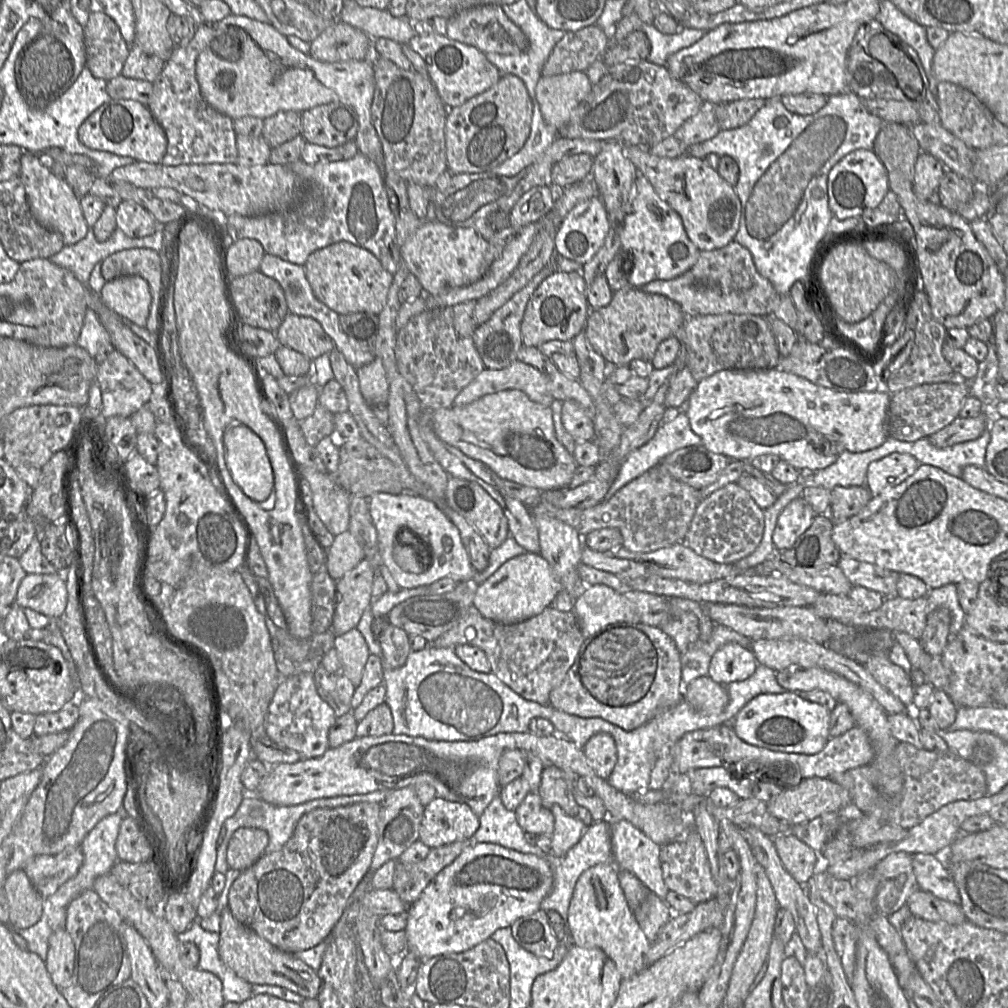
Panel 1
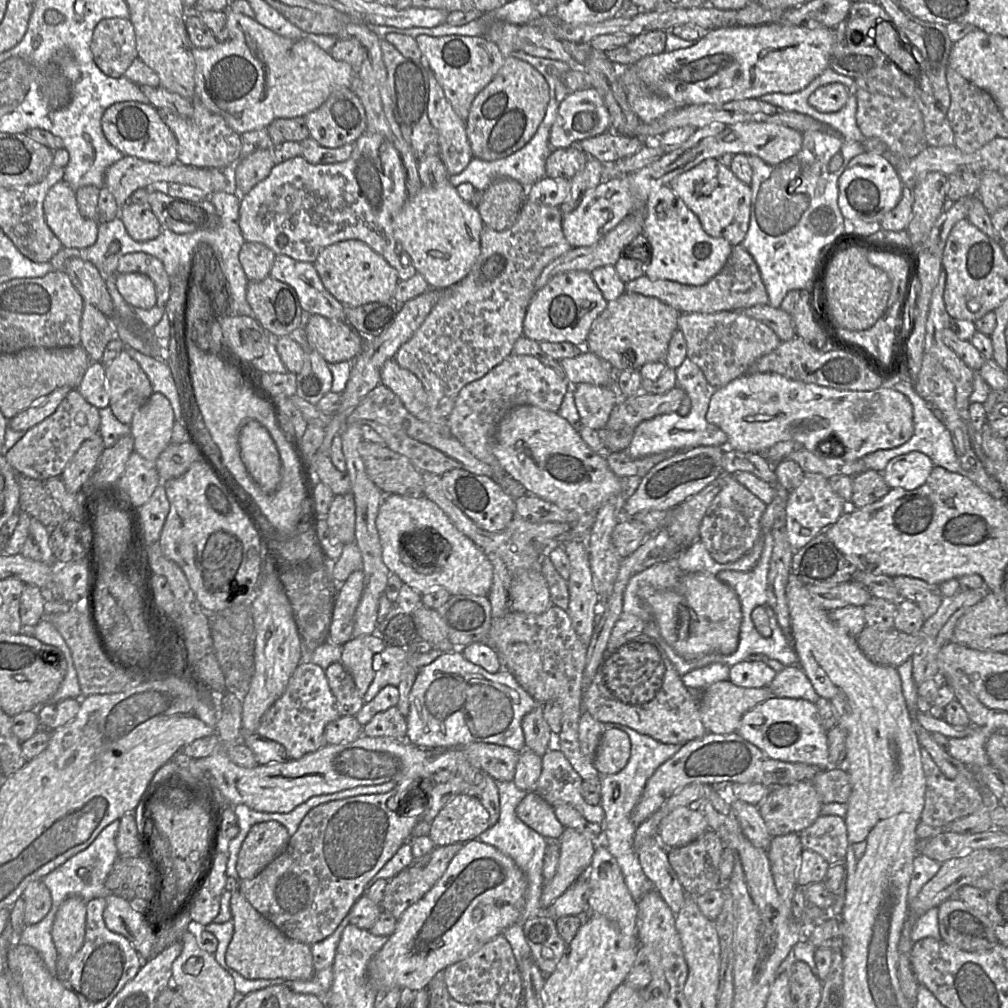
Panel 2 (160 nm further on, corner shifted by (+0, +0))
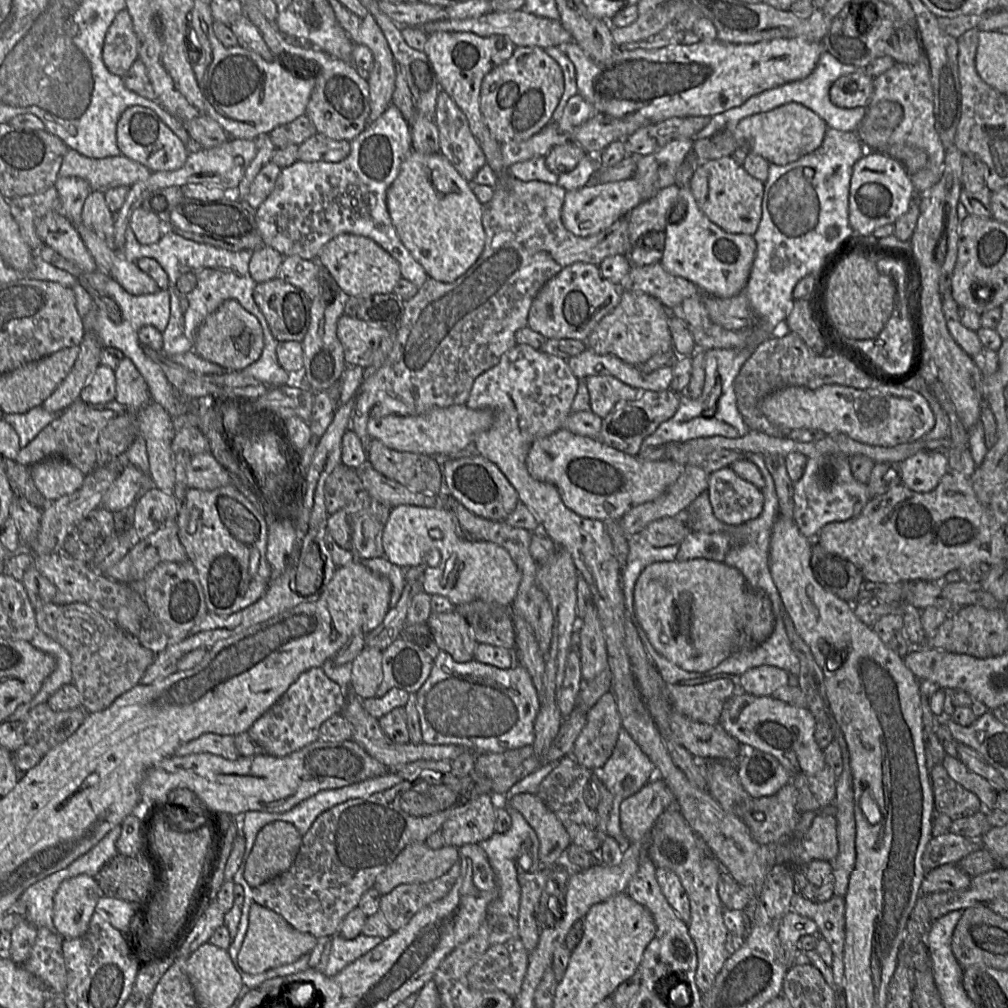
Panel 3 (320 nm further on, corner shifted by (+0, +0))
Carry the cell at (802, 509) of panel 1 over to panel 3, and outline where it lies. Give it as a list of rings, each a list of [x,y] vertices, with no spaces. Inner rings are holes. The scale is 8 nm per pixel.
[[[843,453],[822,454],[807,458],[801,478],[793,487],[793,520],[803,536],[814,539],[820,529],[830,522],[840,522],[855,517],[870,500],[867,484],[857,481],[851,472],[849,456]]]

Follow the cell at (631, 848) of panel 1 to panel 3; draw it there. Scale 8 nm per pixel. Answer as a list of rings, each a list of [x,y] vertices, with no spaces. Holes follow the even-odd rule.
[[[656,868],[656,879],[659,886],[675,912],[688,924],[690,921],[690,903],[680,878],[671,870]]]

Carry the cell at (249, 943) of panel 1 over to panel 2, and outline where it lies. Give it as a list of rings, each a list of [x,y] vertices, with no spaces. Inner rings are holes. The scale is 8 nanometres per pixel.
[[[238,891],[230,898],[234,933],[225,953],[226,964],[246,979],[309,980],[315,969],[310,945],[286,937],[275,925],[264,918]]]

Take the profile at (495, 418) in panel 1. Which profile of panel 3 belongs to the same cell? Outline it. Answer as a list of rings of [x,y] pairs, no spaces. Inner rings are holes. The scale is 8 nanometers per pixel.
[[[565,428],[536,439],[527,454],[526,466],[534,479],[557,488],[567,508],[584,518],[604,523],[619,521],[630,508],[661,496],[685,468],[667,459],[641,460]]]

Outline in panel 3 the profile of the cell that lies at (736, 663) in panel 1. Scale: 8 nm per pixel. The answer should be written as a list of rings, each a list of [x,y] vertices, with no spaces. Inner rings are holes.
[[[759,666],[741,674],[739,684],[748,694],[771,696],[779,687],[788,685],[788,672],[775,666]]]

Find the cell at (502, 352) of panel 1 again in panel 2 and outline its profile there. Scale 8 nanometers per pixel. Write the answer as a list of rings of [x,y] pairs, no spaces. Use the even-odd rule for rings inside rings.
[[[644,209],[628,215],[613,229],[607,232],[598,242],[593,245],[572,248],[550,262],[540,273],[535,281],[535,291],[544,287],[555,275],[567,271],[588,271],[606,266],[615,265],[623,255],[624,248],[637,236],[643,235]]]

